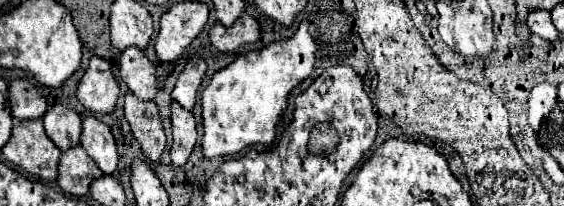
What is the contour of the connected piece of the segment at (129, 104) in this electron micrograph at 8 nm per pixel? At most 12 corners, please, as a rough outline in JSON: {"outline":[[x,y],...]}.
{"outline":[[132,92],[124,114],[152,162],[160,162],[166,134],[156,104]]}

